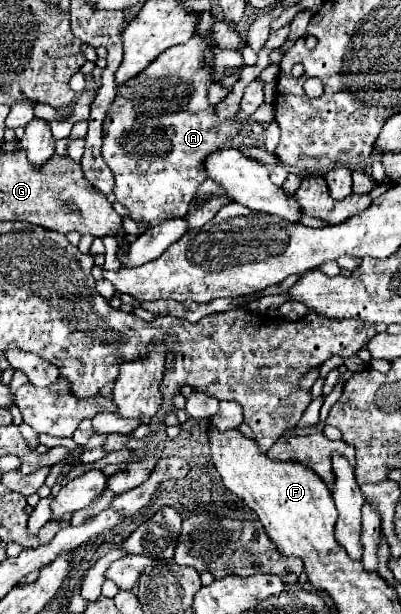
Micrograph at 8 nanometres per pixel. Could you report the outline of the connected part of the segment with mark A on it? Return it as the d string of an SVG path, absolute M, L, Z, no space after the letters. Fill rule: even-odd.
M214 17L208 35L196 33L188 43L180 47L170 47L168 51L164 51L164 55L160 55L160 59L156 59L156 63L152 63L152 67L140 71L136 79L128 79L124 87L118 87L116 99L112 101L112 107L108 109L102 125L102 159L116 177L114 195L118 203L126 207L128 215L136 223L146 223L150 229L166 219L184 217L198 185L208 179L208 175L200 175L200 171L204 171L204 159L212 155L212 151L224 149L226 143L232 141L232 137L236 137L246 125L246 119L240 113L228 119L216 117L214 105L208 103L208 87L218 81L218 75L214 71L214 63L206 63L206 51L238 51L244 45L244 37L234 25L226 23L220 17Z

